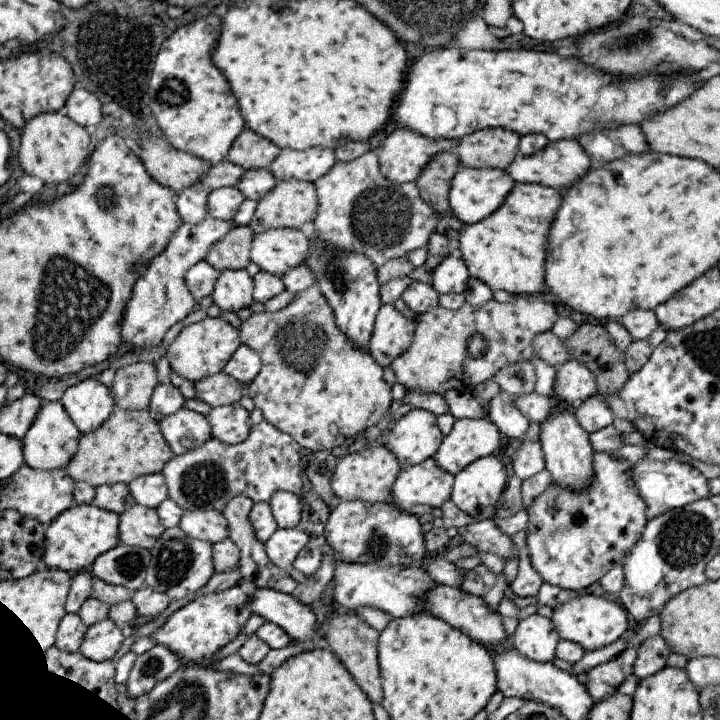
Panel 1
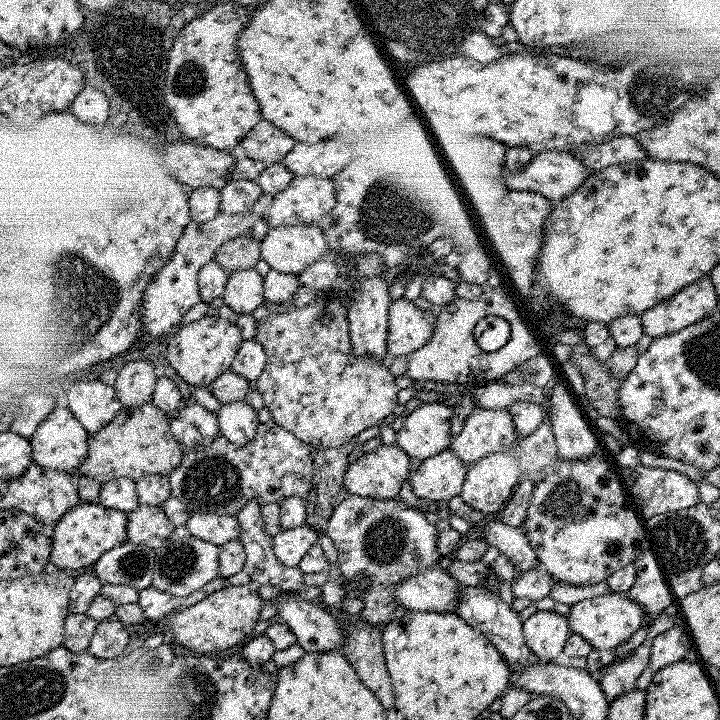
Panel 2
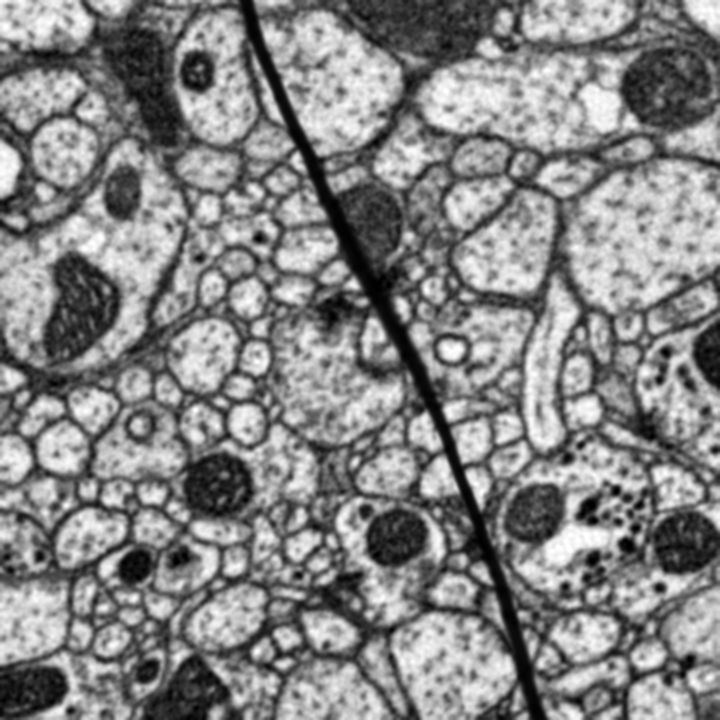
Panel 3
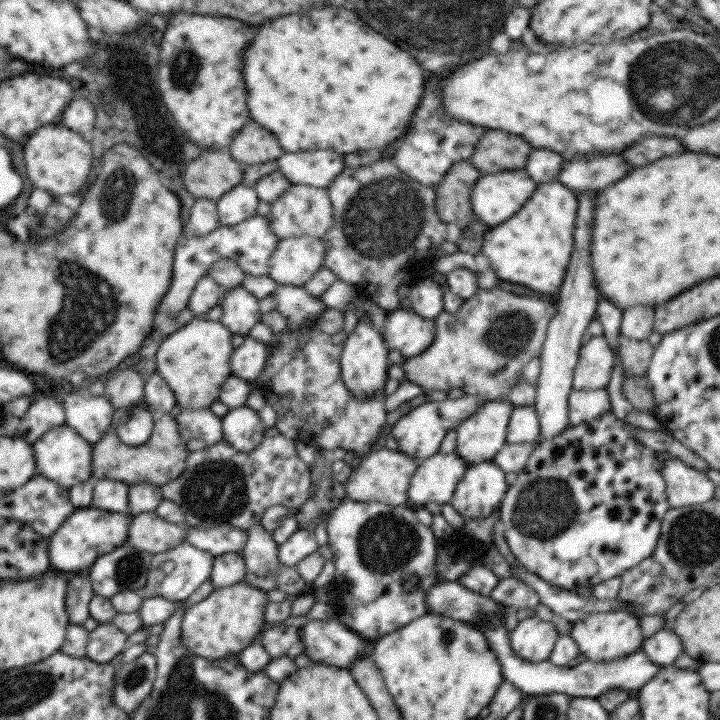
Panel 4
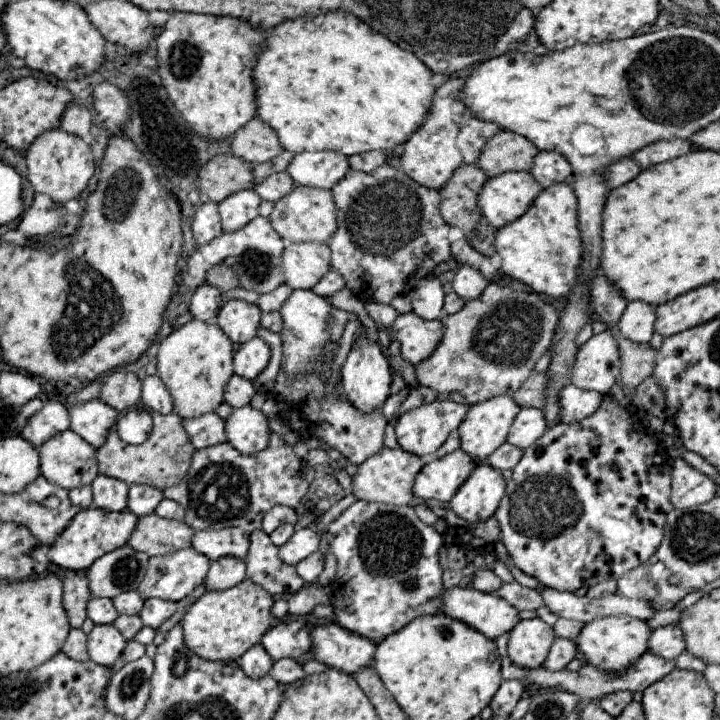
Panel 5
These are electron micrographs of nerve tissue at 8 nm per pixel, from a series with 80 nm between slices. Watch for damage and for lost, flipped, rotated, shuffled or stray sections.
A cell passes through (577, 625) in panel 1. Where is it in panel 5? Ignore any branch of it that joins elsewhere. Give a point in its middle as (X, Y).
(611, 644)

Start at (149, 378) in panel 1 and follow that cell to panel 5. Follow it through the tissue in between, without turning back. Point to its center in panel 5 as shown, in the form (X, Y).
(122, 391)

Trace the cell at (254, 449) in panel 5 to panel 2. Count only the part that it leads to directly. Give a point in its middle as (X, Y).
(238, 423)

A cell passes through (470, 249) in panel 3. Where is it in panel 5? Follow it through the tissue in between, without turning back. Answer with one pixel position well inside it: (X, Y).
(543, 249)

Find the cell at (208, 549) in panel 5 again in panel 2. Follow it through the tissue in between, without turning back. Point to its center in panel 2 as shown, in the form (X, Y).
(217, 530)

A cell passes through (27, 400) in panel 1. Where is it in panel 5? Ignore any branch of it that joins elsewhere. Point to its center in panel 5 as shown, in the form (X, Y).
(51, 419)

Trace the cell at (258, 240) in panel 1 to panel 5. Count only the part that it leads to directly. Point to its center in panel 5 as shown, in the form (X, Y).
(303, 264)

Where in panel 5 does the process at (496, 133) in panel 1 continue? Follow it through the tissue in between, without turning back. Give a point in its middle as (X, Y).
(507, 152)

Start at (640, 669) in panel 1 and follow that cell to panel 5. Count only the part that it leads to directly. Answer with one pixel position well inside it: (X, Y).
(667, 642)

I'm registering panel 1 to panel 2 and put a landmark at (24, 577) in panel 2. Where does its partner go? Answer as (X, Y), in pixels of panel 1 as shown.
(20, 579)

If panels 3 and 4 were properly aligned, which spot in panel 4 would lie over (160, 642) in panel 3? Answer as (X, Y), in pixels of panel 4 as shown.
(154, 645)

